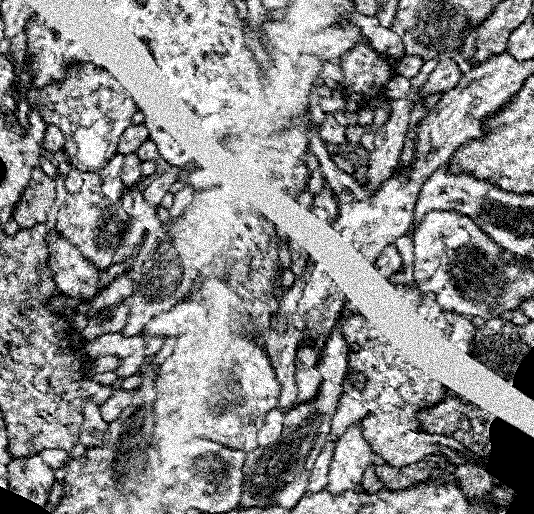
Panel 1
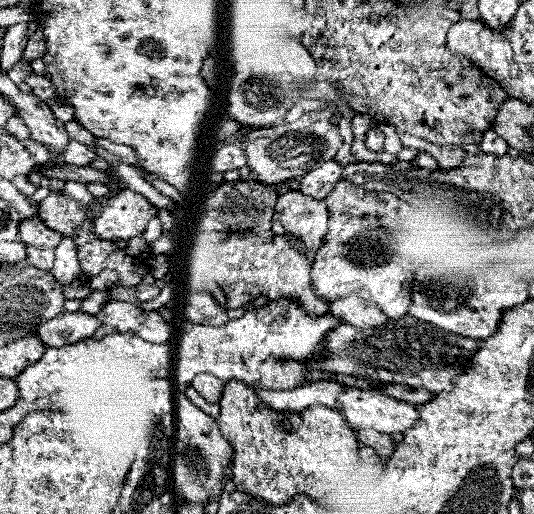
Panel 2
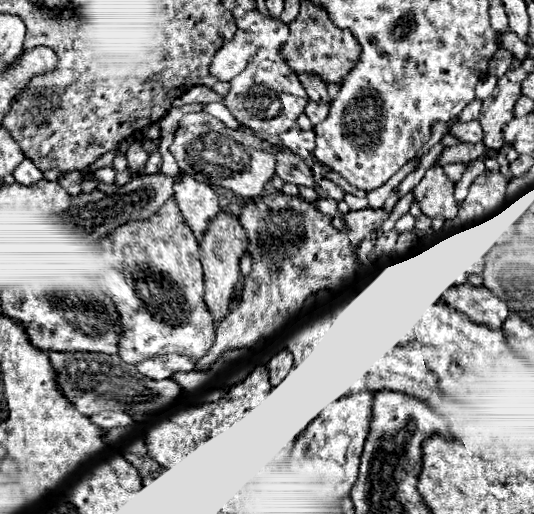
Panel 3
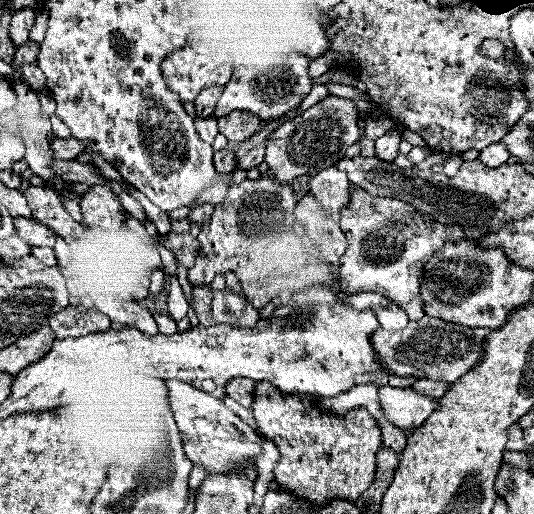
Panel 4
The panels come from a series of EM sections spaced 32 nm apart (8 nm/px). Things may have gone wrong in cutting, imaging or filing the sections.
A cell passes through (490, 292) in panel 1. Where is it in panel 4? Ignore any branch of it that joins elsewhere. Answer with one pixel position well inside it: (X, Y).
(214, 433)

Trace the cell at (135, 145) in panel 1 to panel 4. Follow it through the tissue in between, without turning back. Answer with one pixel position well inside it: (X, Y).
(205, 104)

